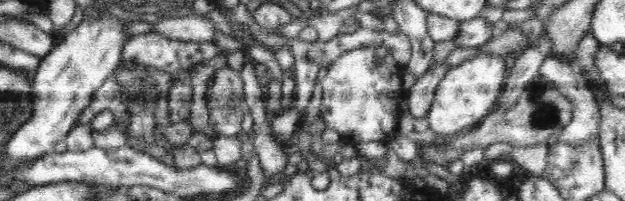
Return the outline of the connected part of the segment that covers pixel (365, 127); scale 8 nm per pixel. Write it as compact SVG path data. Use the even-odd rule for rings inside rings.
M372 44L345 51L327 66L327 73L321 80L322 105L319 116L327 126L339 133L342 143L356 146L381 141L389 144L398 135L399 106L407 97L401 88L402 71L401 65L382 45ZM376 57L382 58L381 63L376 64ZM391 73L399 75L399 79L387 77Z

